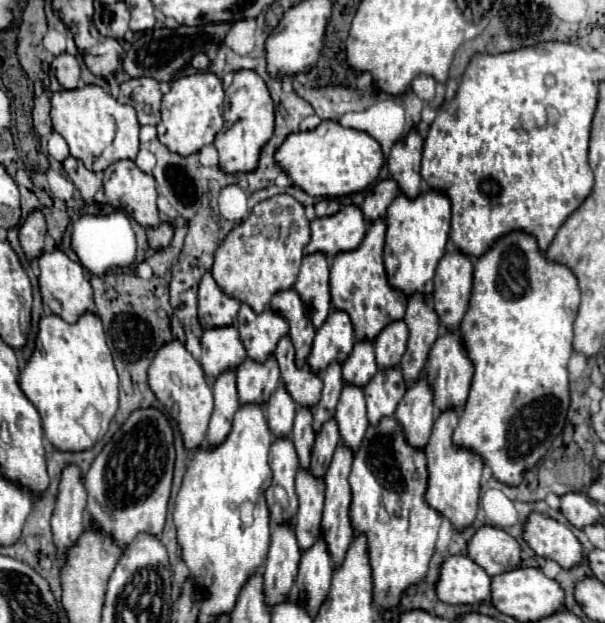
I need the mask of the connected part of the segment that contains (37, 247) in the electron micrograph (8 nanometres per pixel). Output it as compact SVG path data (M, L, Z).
M31 210L23 224L19 226L19 242L23 246L23 252L31 260L33 256L39 256L43 252L43 234L45 234L45 216L41 210Z

